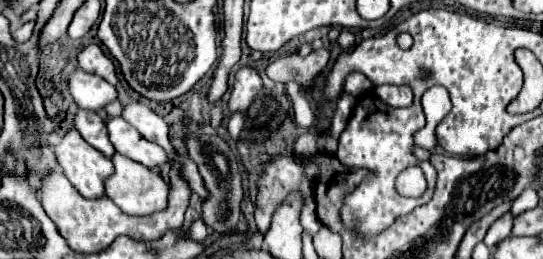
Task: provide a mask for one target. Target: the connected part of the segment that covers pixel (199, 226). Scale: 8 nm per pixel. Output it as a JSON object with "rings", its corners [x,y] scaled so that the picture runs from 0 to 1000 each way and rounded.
{"rings":[[[365,842],[365,849],[354,865],[354,880],[350,880],[350,896],[346,896],[343,911],[346,911],[346,919],[354,919],[354,927],[361,927],[361,934],[376,927],[376,919],[383,911],[383,880],[379,880],[376,849],[372,849],[372,842]]]}

